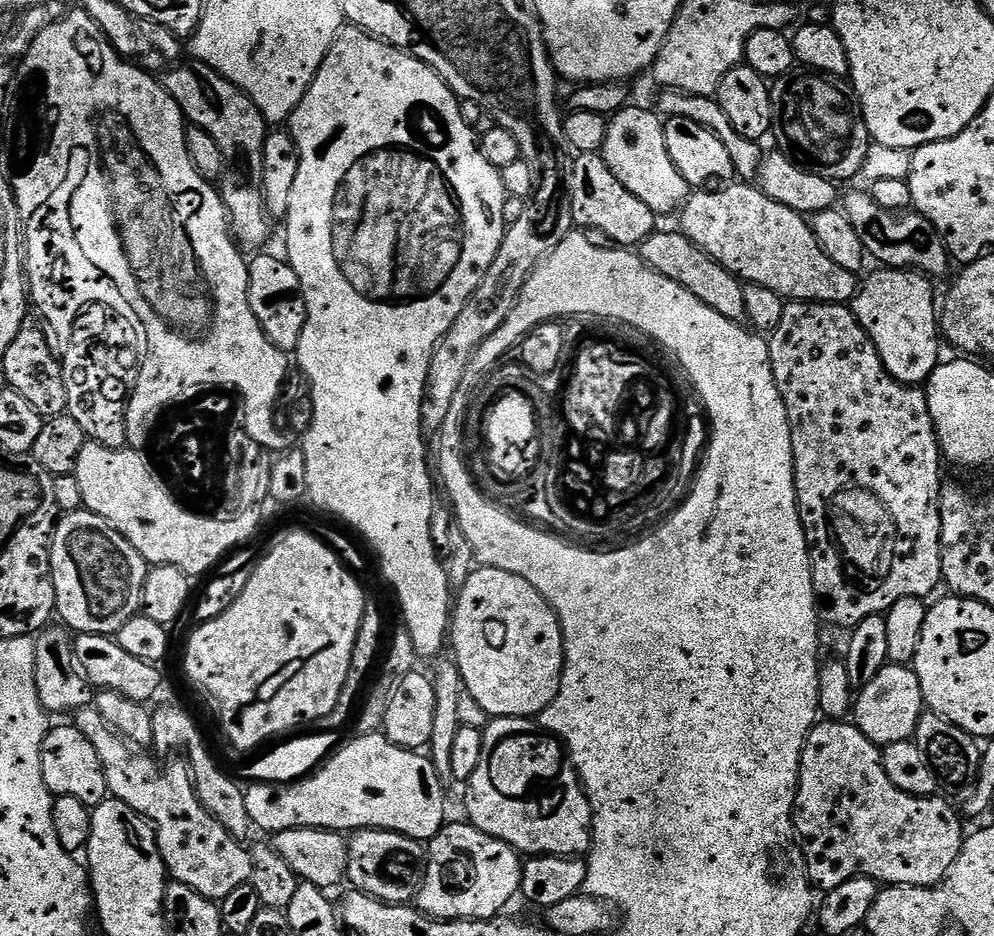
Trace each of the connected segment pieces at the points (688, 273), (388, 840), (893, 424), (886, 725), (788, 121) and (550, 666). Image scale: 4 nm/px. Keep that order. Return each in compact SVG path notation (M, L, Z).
M657 230L651 236L647 236L638 245L638 255L648 268L653 268L658 274L678 282L694 298L698 298L706 306L718 310L722 318L730 318L730 322L744 324L747 321L746 298L744 297L744 284L730 270L726 270L714 258L710 258L690 238L686 238L683 232L663 232Z
M372 826L367 830L355 833L356 837L348 840L348 874L347 879L352 880L351 887L358 892L364 892L376 900L382 900L386 904L407 905L419 897L421 888L424 887L424 871L428 868L428 858L425 845L419 844L417 837L395 830L383 832L383 827Z
M811 302L785 303L782 322L778 322L778 326L770 334L768 353L770 354L770 366L774 370L776 389L778 390L778 394L782 394L782 398L784 399L784 405L788 411L790 430L792 431L792 453L794 454L794 474L796 475L796 501L800 507L800 521L802 522L804 533L808 539L808 552L812 556L812 580L814 582L817 601L820 603L818 611L821 621L823 621L825 625L833 624L836 628L851 630L858 626L858 622L862 622L866 618L884 615L885 612L890 610L890 606L894 606L894 602L898 602L898 598L906 598L907 596L922 597L929 594L930 590L933 590L934 586L936 586L942 578L942 554L940 553L940 539L942 538L942 518L940 517L940 489L942 487L942 479L940 480L940 464L942 465L942 453L940 451L940 439L936 436L936 427L930 418L927 391L920 386L899 384L898 381L888 373L886 366L882 366L882 358L878 358L878 350L874 346L874 342L870 342L866 330L860 325L858 318L852 313L851 307L842 304L814 304Z
M890 662L880 671L878 678L874 678L874 682L870 682L865 688L859 689L854 700L854 723L856 727L862 730L862 734L866 734L866 738L870 738L870 742L883 746L913 739L916 728L920 724L920 717L924 715L925 711L926 705L922 686L918 682L915 671L911 667Z
M823 74L775 77L771 85L771 139L780 140L784 155L804 168L833 182L852 180L864 171L870 137L860 103L847 83Z
M477 567L470 574L466 586L462 586L458 590L450 621L450 648L456 651L456 653L454 653L454 659L460 667L460 673L464 679L464 691L473 696L478 706L480 706L490 718L498 716L518 716L521 718L527 718L527 716L532 716L532 718L539 717L541 712L548 711L550 702L554 702L554 698L560 689L560 680L564 677L566 671L564 632L561 630L560 620L556 617L556 612L549 606L548 600L542 598L542 594L538 590L534 590L534 586L530 586L530 582L526 582L526 578L522 578L518 574L510 574L506 570L498 570L497 568Z

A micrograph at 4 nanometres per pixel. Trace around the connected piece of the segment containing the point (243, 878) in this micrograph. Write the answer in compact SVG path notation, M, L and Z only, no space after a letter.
M92 706L75 713L74 726L82 734L86 734L90 746L94 746L94 750L98 750L98 759L102 761L102 770L106 774L109 793L115 799L126 802L126 806L134 809L156 829L156 841L164 859L164 866L168 869L169 877L175 883L190 886L190 890L202 894L202 898L219 902L226 898L226 894L238 890L238 886L251 881L251 851L247 847L244 849L245 845L231 836L226 830L226 826L222 826L222 822L218 822L218 818L214 818L210 814L210 810L206 810L206 806L202 804L196 793L196 785L192 779L192 770L187 759L168 758L165 759L168 761L164 765L160 765L155 760L155 758L157 759L155 755L152 755L153 757L143 756L140 753L143 751L134 750L129 741L112 731L100 719L100 715Z

